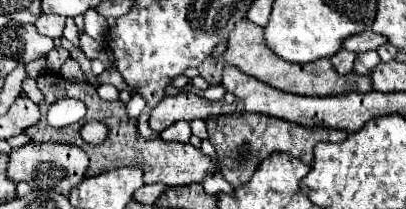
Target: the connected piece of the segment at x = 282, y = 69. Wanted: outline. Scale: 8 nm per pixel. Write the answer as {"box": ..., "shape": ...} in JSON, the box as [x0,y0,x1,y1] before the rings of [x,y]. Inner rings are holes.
{"box":[199,20,371,96],"shape":[[[240,20],[236,23],[234,29],[230,32],[226,44],[226,50],[219,58],[205,58],[205,62],[199,66],[199,74],[209,82],[209,84],[221,84],[221,74],[223,68],[231,64],[231,66],[239,66],[241,72],[259,78],[261,82],[283,90],[283,92],[291,92],[291,94],[299,94],[299,96],[333,96],[333,94],[341,94],[341,92],[369,92],[371,90],[371,82],[369,76],[359,76],[359,74],[347,74],[347,76],[339,76],[333,70],[333,64],[327,58],[321,58],[315,62],[309,62],[309,66],[293,66],[291,62],[281,62],[281,58],[277,58],[263,40],[263,28],[257,24],[251,24],[249,20]],[[239,38],[239,52],[233,50],[233,39]]]}

